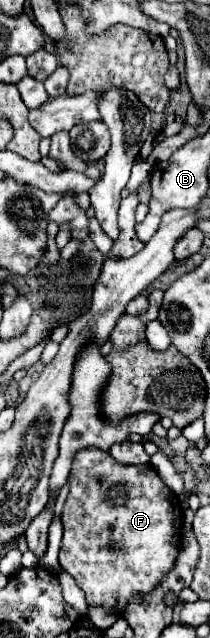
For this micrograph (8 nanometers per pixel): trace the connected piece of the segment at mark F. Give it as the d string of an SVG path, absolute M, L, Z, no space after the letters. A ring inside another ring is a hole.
M83 448L75 454L71 466L71 490L63 506L63 542L59 550L59 564L85 592L87 604L105 606L115 616L121 616L129 598L149 592L173 568L181 548L181 514L183 510L177 494L173 494L161 482L151 464L117 464L113 458L109 458L107 450ZM115 484L125 486L129 496L127 504L119 508L113 508L105 502L105 494Z

